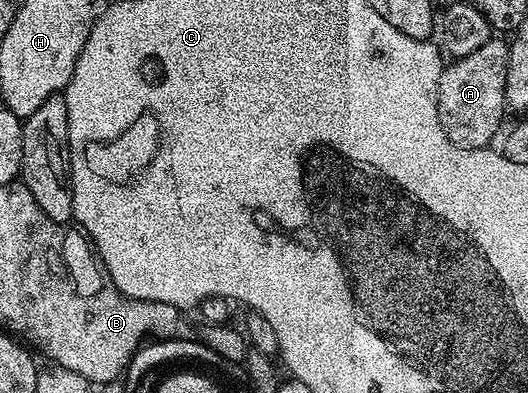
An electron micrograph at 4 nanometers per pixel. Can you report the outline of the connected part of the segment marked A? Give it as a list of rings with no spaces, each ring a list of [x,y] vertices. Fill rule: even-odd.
[[[492,36],[488,42],[481,44],[481,48],[477,48],[477,52],[469,52],[469,56],[448,61],[446,65],[444,65],[443,73],[439,75],[439,119],[441,120],[441,128],[445,132],[445,136],[449,136],[449,140],[453,144],[457,144],[466,150],[481,150],[490,147],[492,143],[494,143],[491,141],[494,140],[495,133],[497,133],[496,138],[500,133],[499,121],[502,120],[503,114],[505,115],[503,97],[505,96],[505,76],[507,75],[507,65],[509,64],[509,46],[506,41],[502,42],[499,38],[502,37]]]

